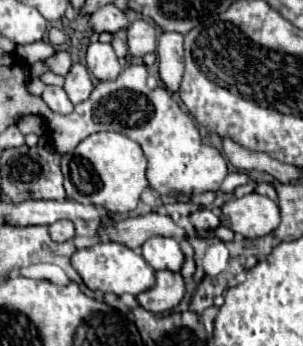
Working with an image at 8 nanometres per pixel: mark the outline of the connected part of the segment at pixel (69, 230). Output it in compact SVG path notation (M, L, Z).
M58 220L58 222L50 224L48 228L50 228L50 236L54 242L68 242L76 236L74 224L70 224L70 220Z

